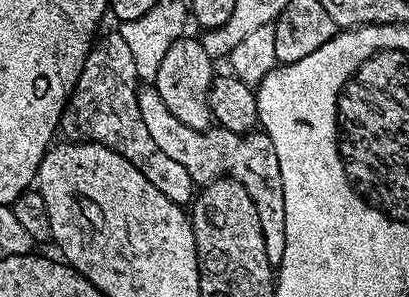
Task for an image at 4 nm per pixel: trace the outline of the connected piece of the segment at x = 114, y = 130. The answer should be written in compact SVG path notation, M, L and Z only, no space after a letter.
M121 33L104 34L91 45L84 60L84 68L62 112L61 133L66 133L63 135L70 140L95 142L112 148L112 152L124 156L124 160L140 168L146 179L156 184L156 188L160 188L168 200L179 204L189 203L196 183L188 176L184 164L178 164L158 147L156 140L152 140L150 130L144 128L144 120L140 120L136 89L139 77L128 44L124 44Z

